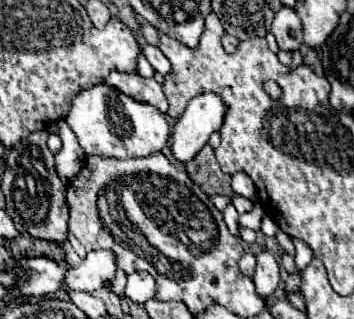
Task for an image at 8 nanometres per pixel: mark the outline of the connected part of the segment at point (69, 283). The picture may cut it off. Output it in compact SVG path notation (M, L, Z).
M97 249L89 251L83 263L69 271L63 289L75 289L75 291L87 291L93 293L97 289L105 289L111 293L111 287L107 285L113 281L117 269L117 257L109 253L109 249Z

